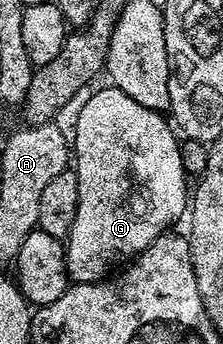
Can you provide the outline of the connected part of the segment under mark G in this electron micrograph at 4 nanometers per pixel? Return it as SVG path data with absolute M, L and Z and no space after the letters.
M105 85L102 91L95 92L78 109L77 124L73 127L73 135L71 131L71 151L75 156L75 170L77 172L77 184L79 185L79 205L77 206L77 216L71 225L67 242L65 243L65 264L67 265L67 273L73 283L100 283L114 269L128 264L130 260L140 255L143 249L150 247L160 235L166 234L172 228L169 226L180 215L182 218L186 214L187 187L185 191L185 182L187 182L187 176L183 167L181 144L178 136L175 134L174 128L171 126L170 120L162 112L155 109L147 109L147 105L139 105L139 101L131 101L131 97L127 97L127 93L123 93L117 87Z

